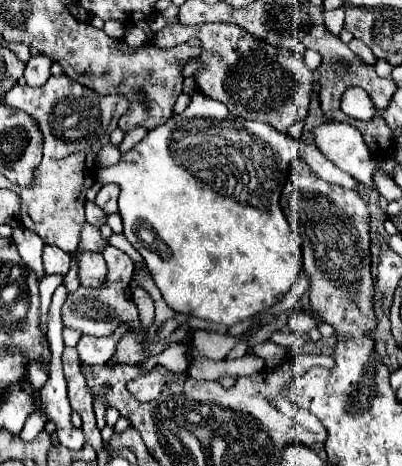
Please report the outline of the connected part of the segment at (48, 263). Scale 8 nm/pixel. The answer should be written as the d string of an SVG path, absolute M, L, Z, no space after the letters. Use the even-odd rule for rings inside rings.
M55 245L43 247L43 269L45 269L45 273L49 273L49 275L57 273L57 275L65 277L69 273L69 267L71 267L71 255L69 253L65 253L63 249L59 249Z

